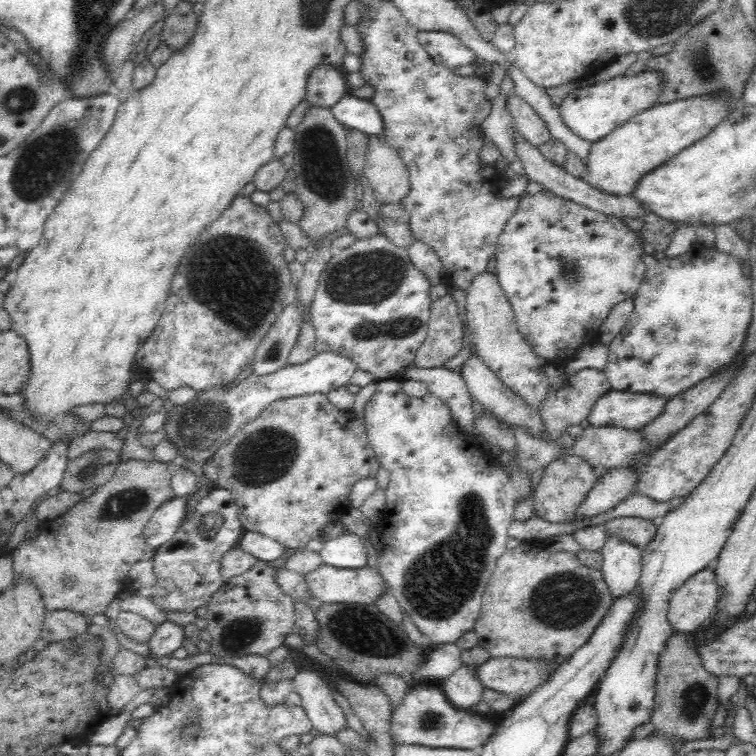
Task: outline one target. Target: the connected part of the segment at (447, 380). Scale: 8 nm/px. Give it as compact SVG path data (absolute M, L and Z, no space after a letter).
M414 364L405 366L392 378L400 380L418 380L424 382L428 392L442 398L452 411L452 422L458 424L459 431L474 437L475 416L470 407L472 396L466 388L462 375L457 370L434 367L422 368Z

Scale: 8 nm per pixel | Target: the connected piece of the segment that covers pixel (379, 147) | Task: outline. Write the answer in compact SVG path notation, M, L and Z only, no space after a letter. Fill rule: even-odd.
M378 135L368 137L363 177L383 208L400 204L410 190L404 162L396 150Z

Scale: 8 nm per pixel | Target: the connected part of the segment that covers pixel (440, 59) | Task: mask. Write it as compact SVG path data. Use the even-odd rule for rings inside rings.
M420 30L417 39L436 64L455 69L476 61L476 53L449 32Z

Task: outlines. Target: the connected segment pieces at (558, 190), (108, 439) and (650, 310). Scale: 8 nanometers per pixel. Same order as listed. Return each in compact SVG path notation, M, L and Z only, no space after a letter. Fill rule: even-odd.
M517 130L514 132L514 137L516 137L516 153L518 153L520 161L523 162L527 179L531 182L538 183L555 196L560 196L565 200L573 201L575 204L582 204L584 207L591 208L592 210L602 212L604 214L617 216L620 219L640 218L643 220L643 218L649 216L648 214L651 214L651 212L649 212L649 208L648 210L645 210L644 207L640 206L640 204L636 203L636 201L632 199L632 196L629 196L628 199L622 199L622 196L602 192L588 184L584 178L575 178L574 176L568 174L563 167L554 165L552 162L545 160L544 156L539 151L539 147L524 141L517 133Z
M92 432L84 434L84 437L72 441L67 448L68 458L75 459L79 454L90 450L107 449L115 452L119 457L126 446L125 438L118 438L114 432Z
M701 243L695 244L688 252L676 256L676 258L664 258L661 261L656 261L653 257L648 257L642 284L640 284L639 290L632 300L634 302L634 309L626 326L608 346L608 362L603 370L604 374L611 384L611 390L658 393L658 395L666 395L670 398L685 391L686 388L691 387L700 379L713 375L713 372L729 367L729 364L737 357L744 342L753 309L753 291L747 269L742 268L742 265L734 257L720 252L716 246L703 245Z

